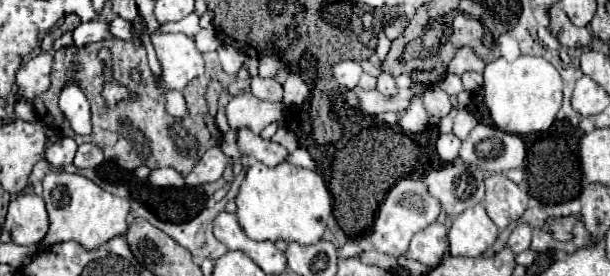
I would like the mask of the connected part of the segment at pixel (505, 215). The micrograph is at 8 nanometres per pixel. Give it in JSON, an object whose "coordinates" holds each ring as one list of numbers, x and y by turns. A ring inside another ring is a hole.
{"coordinates":[[493,174,485,180,485,186,483,206,499,230,505,230,511,222,517,222,523,216,529,196,515,182,503,174]]}

